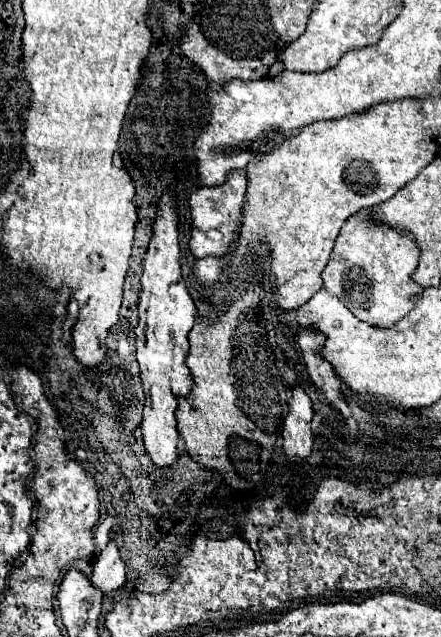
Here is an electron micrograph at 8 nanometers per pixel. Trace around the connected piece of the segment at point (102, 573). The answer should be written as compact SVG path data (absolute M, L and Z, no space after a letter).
M114 540L108 542L106 550L100 552L94 564L94 572L90 576L92 586L96 586L104 596L112 596L126 582L124 578L124 562L120 560L118 546Z

